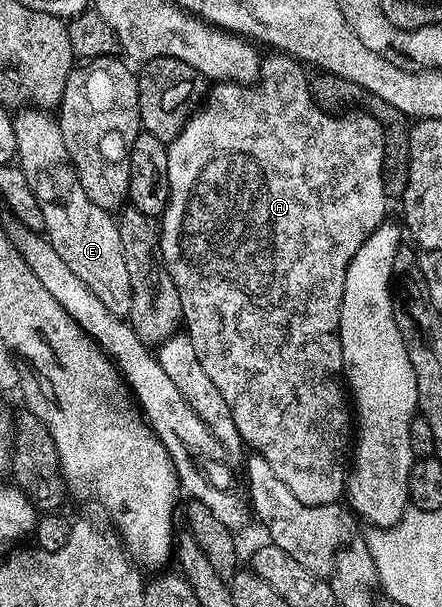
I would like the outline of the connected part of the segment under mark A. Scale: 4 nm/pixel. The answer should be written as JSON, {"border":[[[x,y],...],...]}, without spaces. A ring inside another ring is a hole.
{"border":[[[269,53],[269,57],[261,60],[259,78],[252,84],[237,85],[235,81],[213,84],[202,104],[168,145],[170,199],[158,221],[159,254],[182,299],[183,328],[194,343],[194,351],[198,351],[206,375],[210,375],[218,391],[222,391],[226,403],[230,403],[234,427],[238,427],[245,446],[252,453],[260,453],[262,459],[270,463],[274,475],[294,491],[294,499],[302,499],[307,505],[335,505],[346,493],[346,458],[354,433],[349,398],[345,394],[344,398],[336,386],[336,368],[339,370],[342,365],[338,336],[340,308],[350,259],[354,259],[358,247],[362,247],[362,243],[366,243],[366,239],[370,239],[372,232],[384,222],[387,214],[384,212],[390,205],[389,198],[384,196],[384,132],[379,123],[363,111],[337,115],[318,107],[312,98],[309,74],[304,74],[305,66],[287,53]]]}

